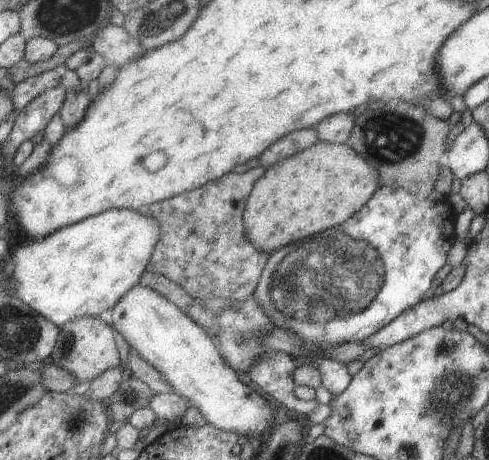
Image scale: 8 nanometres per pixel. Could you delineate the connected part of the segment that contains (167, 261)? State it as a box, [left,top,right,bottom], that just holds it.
[141,165,269,301]

